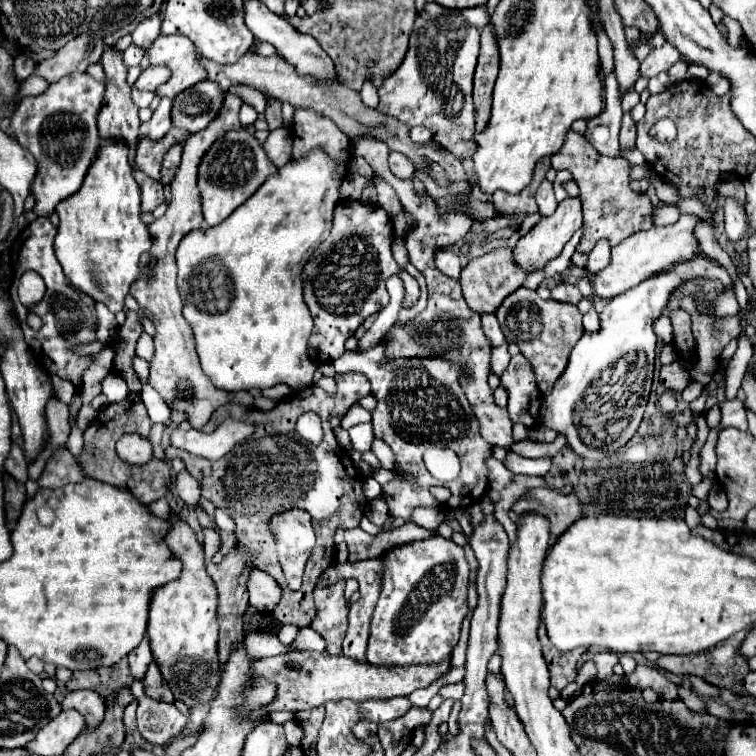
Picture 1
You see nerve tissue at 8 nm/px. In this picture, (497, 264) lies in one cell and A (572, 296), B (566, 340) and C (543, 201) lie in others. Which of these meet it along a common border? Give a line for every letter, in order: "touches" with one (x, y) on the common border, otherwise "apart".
A: apart
B: touches (506, 297)
C: apart

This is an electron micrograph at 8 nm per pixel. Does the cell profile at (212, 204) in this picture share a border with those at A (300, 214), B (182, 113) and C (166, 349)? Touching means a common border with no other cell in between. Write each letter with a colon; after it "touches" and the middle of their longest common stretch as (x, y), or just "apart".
A: touches (244, 201)
B: apart
C: touches (197, 173)

